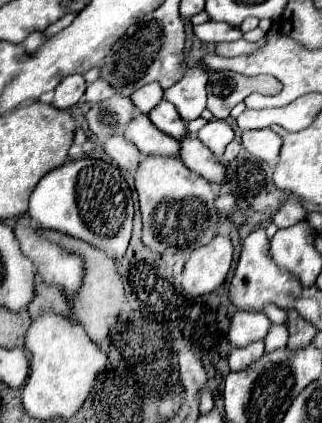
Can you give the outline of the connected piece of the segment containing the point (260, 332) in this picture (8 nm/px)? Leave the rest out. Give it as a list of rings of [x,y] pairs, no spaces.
[[[239,310],[231,320],[229,342],[233,346],[247,346],[249,342],[259,342],[267,336],[269,328],[271,328],[271,322],[263,312]]]

